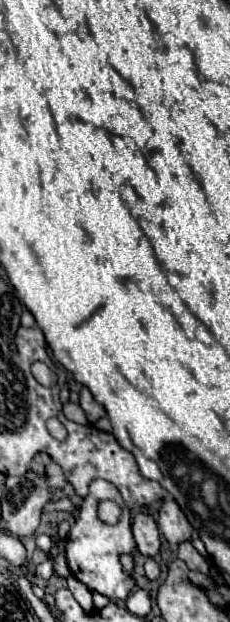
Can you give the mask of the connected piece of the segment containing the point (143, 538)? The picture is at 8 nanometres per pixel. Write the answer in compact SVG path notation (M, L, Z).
M137 513L133 517L133 537L137 543L137 549L145 555L145 557L155 557L161 549L161 537L159 537L159 529L157 523L151 515L147 513Z

